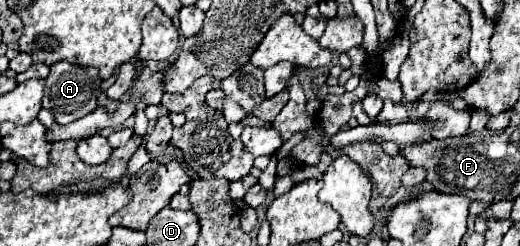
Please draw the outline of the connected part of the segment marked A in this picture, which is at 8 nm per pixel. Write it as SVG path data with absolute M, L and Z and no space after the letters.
M58 62L50 68L50 74L46 78L46 88L44 88L44 102L42 106L48 108L58 124L68 124L74 122L76 118L86 116L96 108L96 96L100 94L100 78L96 76L96 70L76 66L70 62Z

